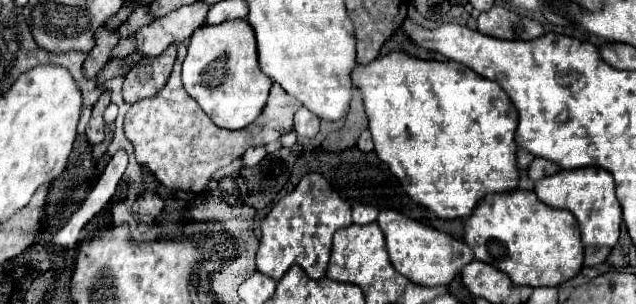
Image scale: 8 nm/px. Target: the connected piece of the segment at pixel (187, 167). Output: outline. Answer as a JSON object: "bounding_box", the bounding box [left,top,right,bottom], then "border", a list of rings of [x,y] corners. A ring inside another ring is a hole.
{"bounding_box":[124,42,302,194],"border":[[[186,42],[178,44],[174,70],[160,94],[148,100],[140,100],[128,110],[124,118],[124,132],[134,146],[136,160],[146,164],[166,188],[198,194],[208,190],[208,182],[216,170],[238,160],[250,146],[266,146],[278,140],[282,134],[292,132],[292,118],[302,104],[292,98],[280,84],[272,84],[266,108],[248,128],[236,132],[220,128],[208,118],[208,114],[202,112],[202,108],[194,102],[194,98],[190,98],[190,94],[186,94],[186,88],[182,86],[180,68],[184,56]]]}

